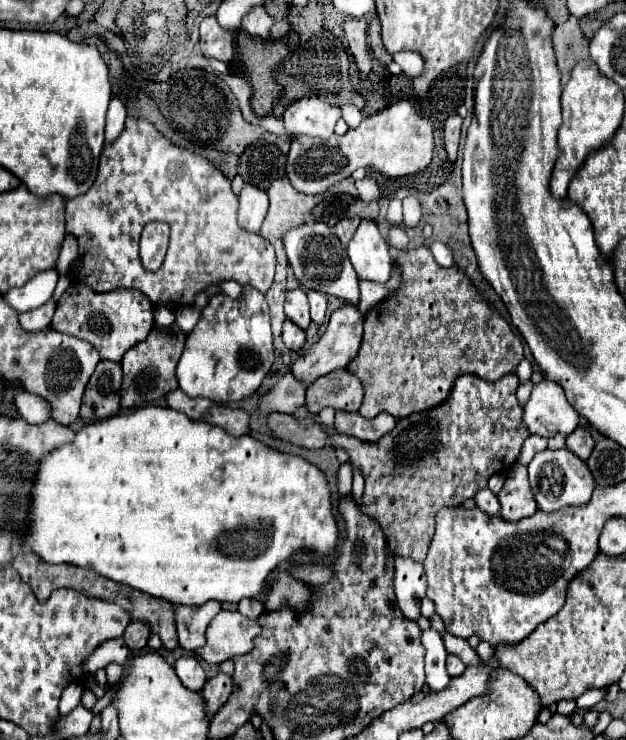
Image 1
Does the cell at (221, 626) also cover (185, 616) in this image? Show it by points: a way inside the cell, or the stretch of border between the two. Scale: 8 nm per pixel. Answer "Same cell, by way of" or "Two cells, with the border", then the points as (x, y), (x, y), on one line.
Two cells, with the border (195, 652), (196, 649), (205, 645), (208, 625), (221, 610)

